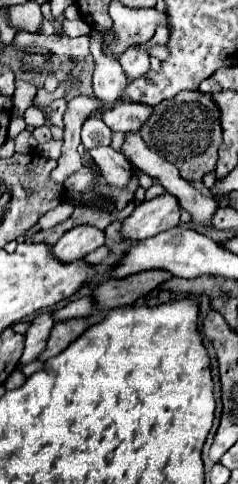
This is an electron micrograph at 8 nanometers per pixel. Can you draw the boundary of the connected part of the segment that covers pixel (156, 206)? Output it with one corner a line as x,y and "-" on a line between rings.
161,195
151,201
143,201
135,207
135,211
123,221
121,237
129,241
143,241
155,237
171,227
179,225
179,203
171,199
171,195

